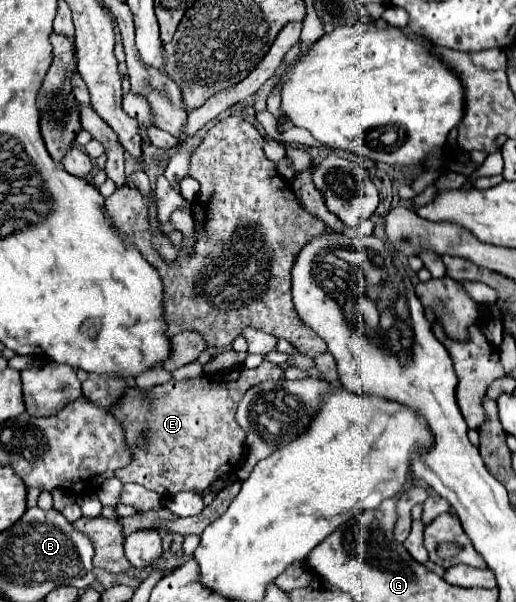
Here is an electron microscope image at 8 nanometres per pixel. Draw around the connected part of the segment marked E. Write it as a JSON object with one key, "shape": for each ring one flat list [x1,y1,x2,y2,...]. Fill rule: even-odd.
{"shape":[[265,360,259,368,253,368,253,370,233,368,233,372,219,372,213,376,203,374,199,378,183,380,183,382,169,380,165,384,151,388,149,392,143,392,139,386,125,388,125,394,111,408,111,414,121,424,125,442,133,456,127,466,115,472,115,476,123,484,135,482,157,494,177,494,181,490,203,492,205,488,209,488,209,484,215,478,229,474,243,456,245,432,235,422,235,410,245,390,249,390,253,384,259,384,263,380,281,380,281,378,283,378,283,370]]}

